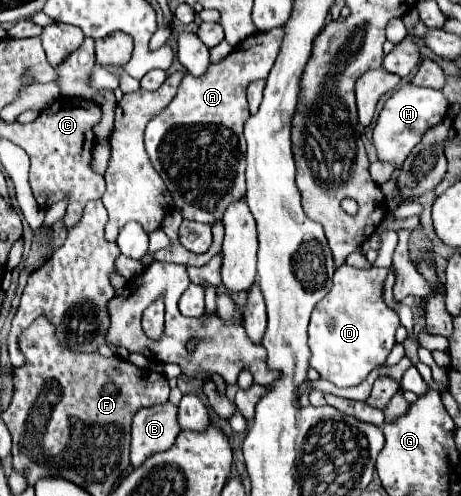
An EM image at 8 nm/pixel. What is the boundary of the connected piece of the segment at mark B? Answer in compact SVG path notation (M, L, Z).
M168 401L164 405L140 409L134 415L130 447L130 459L134 469L138 469L138 465L146 461L146 457L152 457L154 453L166 451L170 449L170 445L174 445L180 433L176 413L178 409Z

